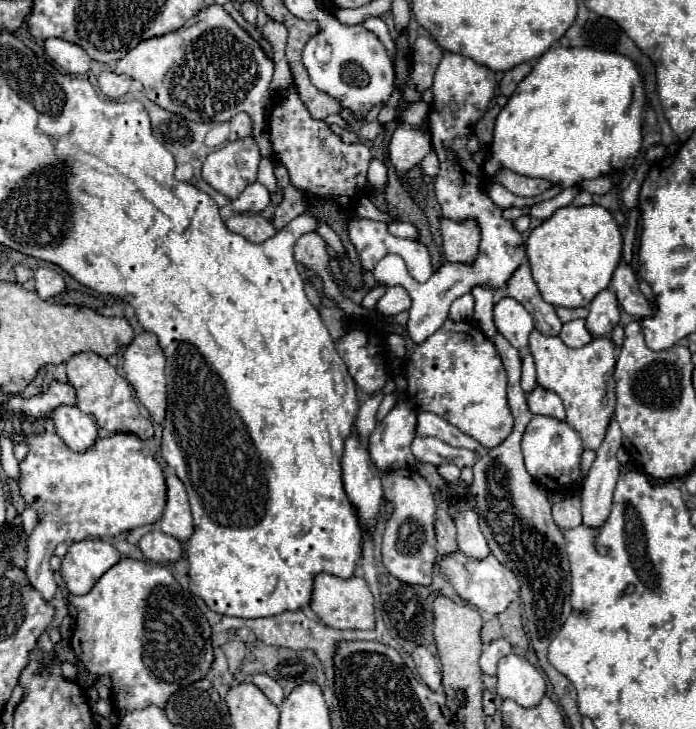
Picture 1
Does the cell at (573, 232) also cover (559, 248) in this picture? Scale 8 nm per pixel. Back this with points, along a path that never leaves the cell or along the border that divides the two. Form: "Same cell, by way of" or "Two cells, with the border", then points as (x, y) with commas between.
Same cell, by way of (560, 233)

